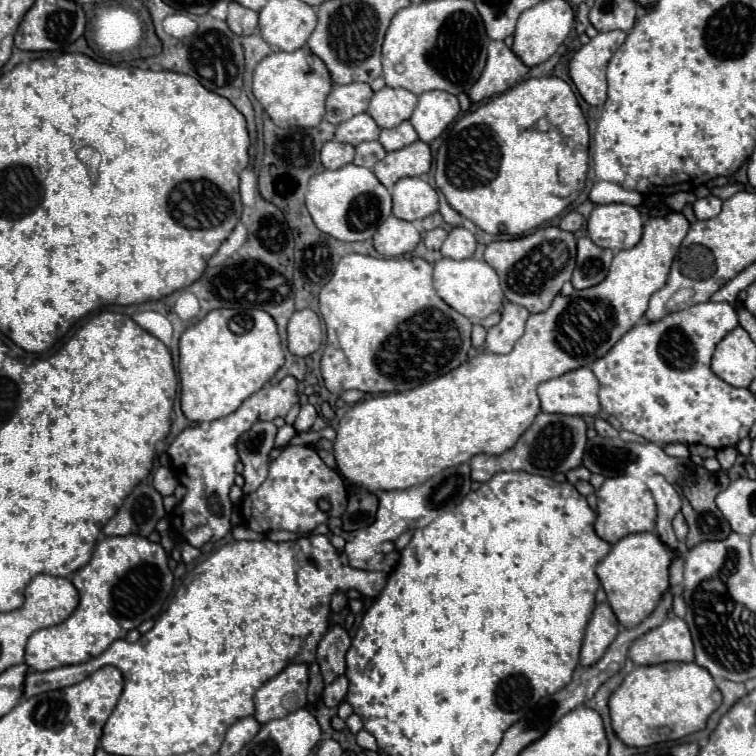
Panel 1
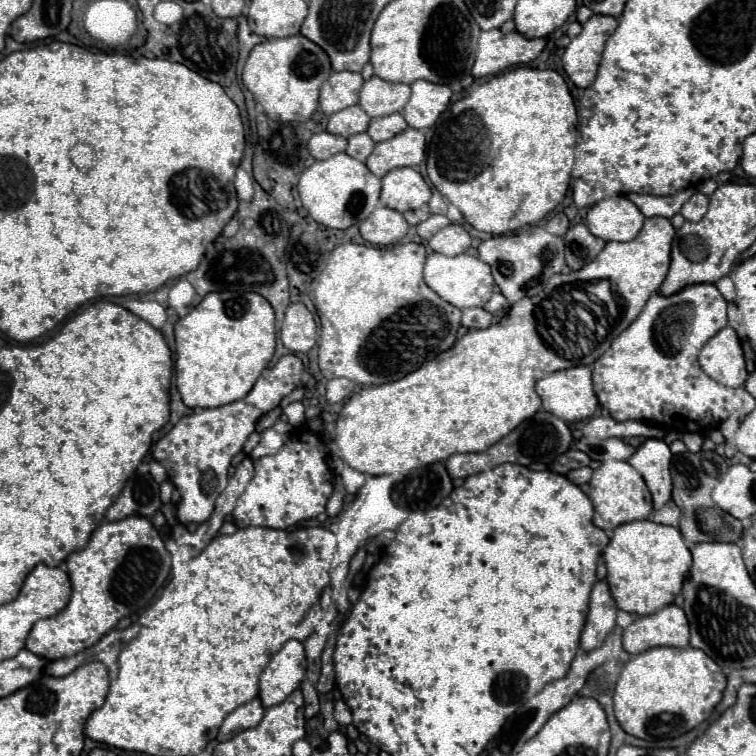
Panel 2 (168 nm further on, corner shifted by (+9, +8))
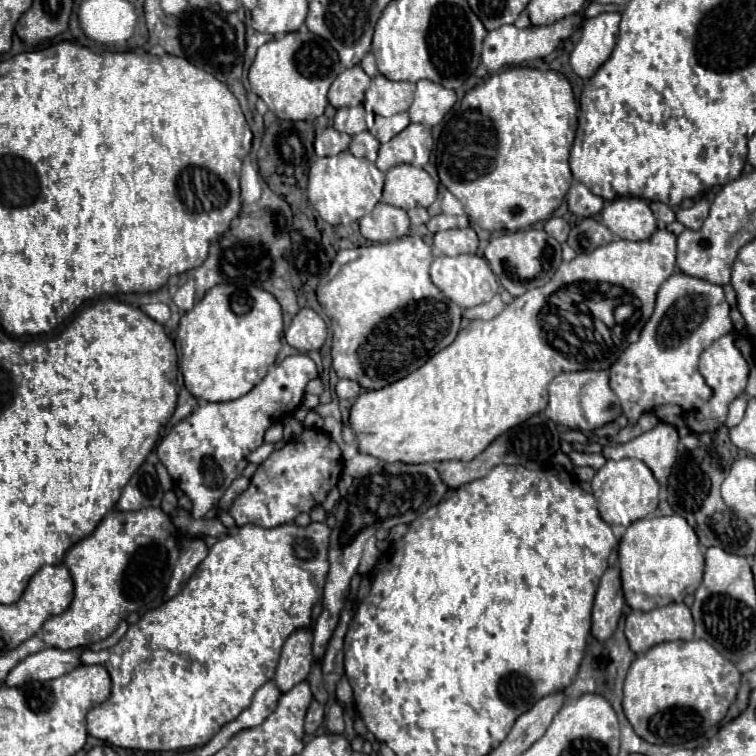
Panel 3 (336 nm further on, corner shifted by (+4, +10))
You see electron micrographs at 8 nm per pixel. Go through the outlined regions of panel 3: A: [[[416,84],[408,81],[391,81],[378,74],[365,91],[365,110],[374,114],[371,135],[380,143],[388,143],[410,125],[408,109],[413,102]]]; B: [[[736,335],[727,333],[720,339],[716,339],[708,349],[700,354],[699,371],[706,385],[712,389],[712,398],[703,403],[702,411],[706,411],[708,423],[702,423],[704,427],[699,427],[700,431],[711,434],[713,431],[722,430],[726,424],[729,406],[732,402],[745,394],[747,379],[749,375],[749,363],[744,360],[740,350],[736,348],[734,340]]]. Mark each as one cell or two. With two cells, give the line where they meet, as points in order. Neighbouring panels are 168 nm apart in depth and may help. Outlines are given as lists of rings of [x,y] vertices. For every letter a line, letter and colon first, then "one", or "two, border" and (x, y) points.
A: two, border (406, 112), (400, 111), (389, 116), (379, 114), (375, 116)
B: one

